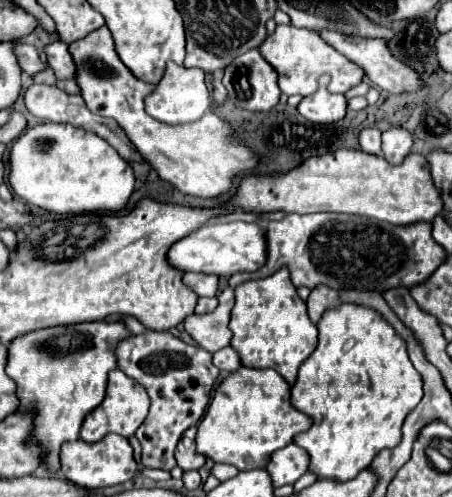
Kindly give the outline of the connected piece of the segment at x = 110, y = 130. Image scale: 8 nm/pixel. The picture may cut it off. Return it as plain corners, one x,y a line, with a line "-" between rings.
31,84
27,90
25,90
25,106
27,106
27,110
33,114
33,116
37,116
39,120
49,120
49,122
69,122
69,124
73,124
75,128
83,128
83,130
91,130
91,132
95,132
95,134
99,134
101,138
105,138
119,154
121,154
121,158
125,158
127,162
131,162
131,160
143,160
141,156
139,156
139,152
135,150
135,146
127,140
127,136
125,136
125,132
111,120
111,118
103,118
103,116
97,116
97,114
93,114
91,110
87,110
87,106
85,106
85,102
83,102
83,98
81,96
77,96
77,94
67,94
67,92
63,92
63,90
59,90
57,86
47,86
47,84

